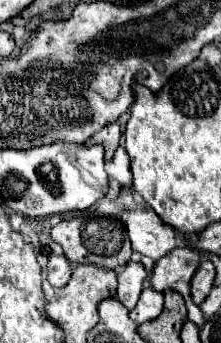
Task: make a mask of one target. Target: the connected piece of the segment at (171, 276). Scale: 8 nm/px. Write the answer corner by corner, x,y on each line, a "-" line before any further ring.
178,248
174,252
170,252
170,256
164,256
162,260
158,260
158,264
152,270
152,286
158,292
164,290
174,290
178,294
182,294
182,298
186,300
187,318
192,320
196,326
204,324
204,316
202,310
192,302
190,296
190,280
194,276
194,272
198,270
202,262
202,252
196,248

